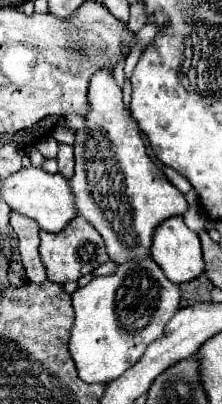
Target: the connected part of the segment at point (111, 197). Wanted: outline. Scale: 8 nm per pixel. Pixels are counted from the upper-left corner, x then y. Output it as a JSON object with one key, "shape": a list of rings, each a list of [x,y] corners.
{"shape":[[[100,69],[92,77],[90,111],[86,127],[76,133],[74,153],[76,173],[70,187],[76,195],[76,205],[80,215],[104,237],[110,261],[126,263],[148,257],[156,227],[170,217],[182,215],[188,203],[146,155],[140,129],[130,111],[126,111],[122,91],[108,69]]]}

